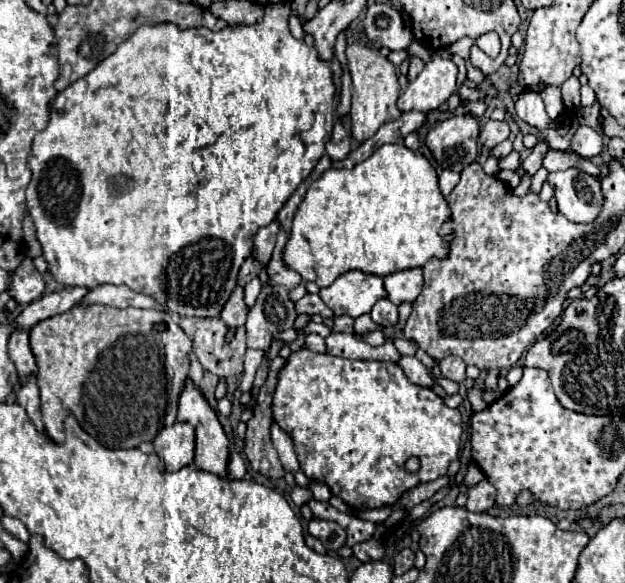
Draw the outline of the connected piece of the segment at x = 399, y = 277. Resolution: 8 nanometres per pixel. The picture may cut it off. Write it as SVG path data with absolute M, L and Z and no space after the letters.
M404 269L404 271L396 271L392 275L384 277L384 287L388 291L388 299L394 305L400 305L404 301L414 301L422 287L424 287L424 277L422 277L422 269Z

